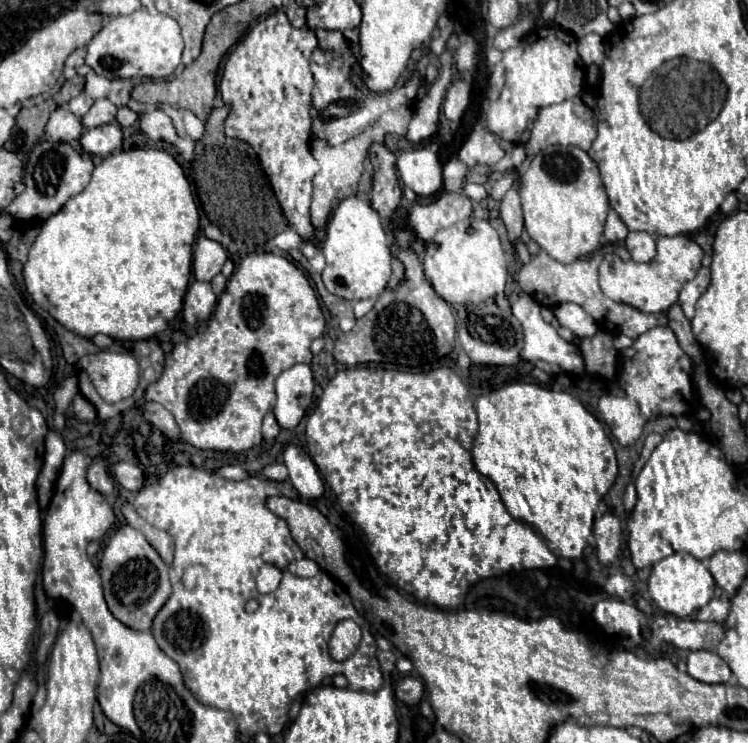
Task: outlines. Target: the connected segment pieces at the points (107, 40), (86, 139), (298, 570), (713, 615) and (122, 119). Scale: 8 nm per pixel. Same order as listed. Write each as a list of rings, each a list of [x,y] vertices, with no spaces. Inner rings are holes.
[[[139,8],[129,16],[115,16],[103,24],[103,28],[87,44],[85,64],[99,76],[109,80],[117,78],[161,78],[167,80],[181,64],[183,38],[179,24],[163,14]]]
[[[103,124],[81,134],[81,148],[93,156],[107,156],[117,150],[123,142],[123,132],[119,124]]]
[[[301,558],[301,560],[293,562],[293,570],[301,578],[311,578],[311,576],[315,576],[319,572],[319,566],[309,558]]]
[[[723,594],[721,598],[713,598],[707,606],[703,606],[698,612],[697,619],[725,622],[729,608],[731,608],[731,596]]]
[[[121,106],[119,112],[117,112],[117,122],[119,122],[123,128],[137,124],[137,118],[139,118],[139,116],[137,116],[131,108],[127,108],[127,106]]]

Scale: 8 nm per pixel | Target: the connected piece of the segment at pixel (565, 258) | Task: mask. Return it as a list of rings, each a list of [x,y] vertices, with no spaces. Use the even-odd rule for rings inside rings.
[[[571,146],[565,150],[551,148],[545,156],[539,152],[521,176],[519,196],[529,236],[557,262],[569,264],[599,248],[609,200],[599,168],[585,150]]]

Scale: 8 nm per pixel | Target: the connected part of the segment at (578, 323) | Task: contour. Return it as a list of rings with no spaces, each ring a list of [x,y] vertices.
[[[559,304],[555,310],[555,318],[561,326],[569,328],[575,334],[575,342],[581,338],[591,338],[597,332],[595,320],[577,304]]]

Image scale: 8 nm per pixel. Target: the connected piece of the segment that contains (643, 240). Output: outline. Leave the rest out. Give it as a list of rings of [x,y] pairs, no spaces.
[[[629,232],[625,248],[635,262],[649,262],[655,256],[655,238],[647,232]]]

